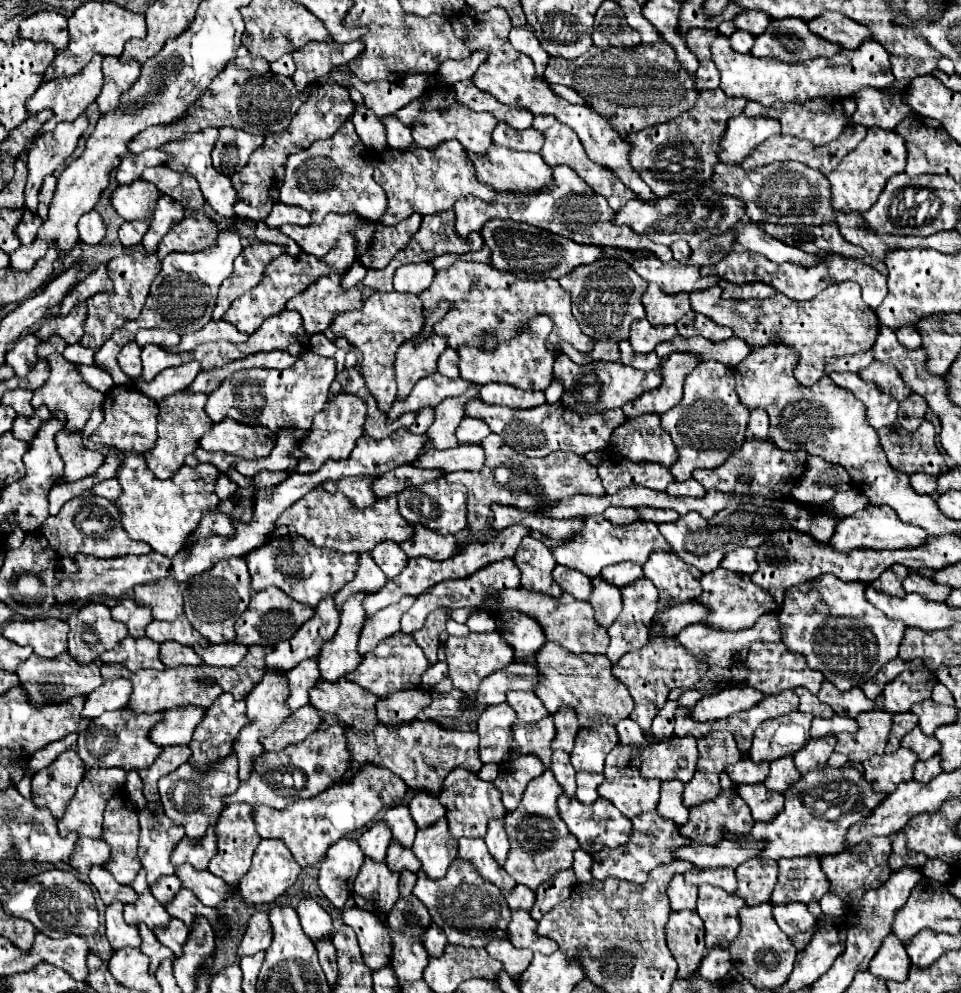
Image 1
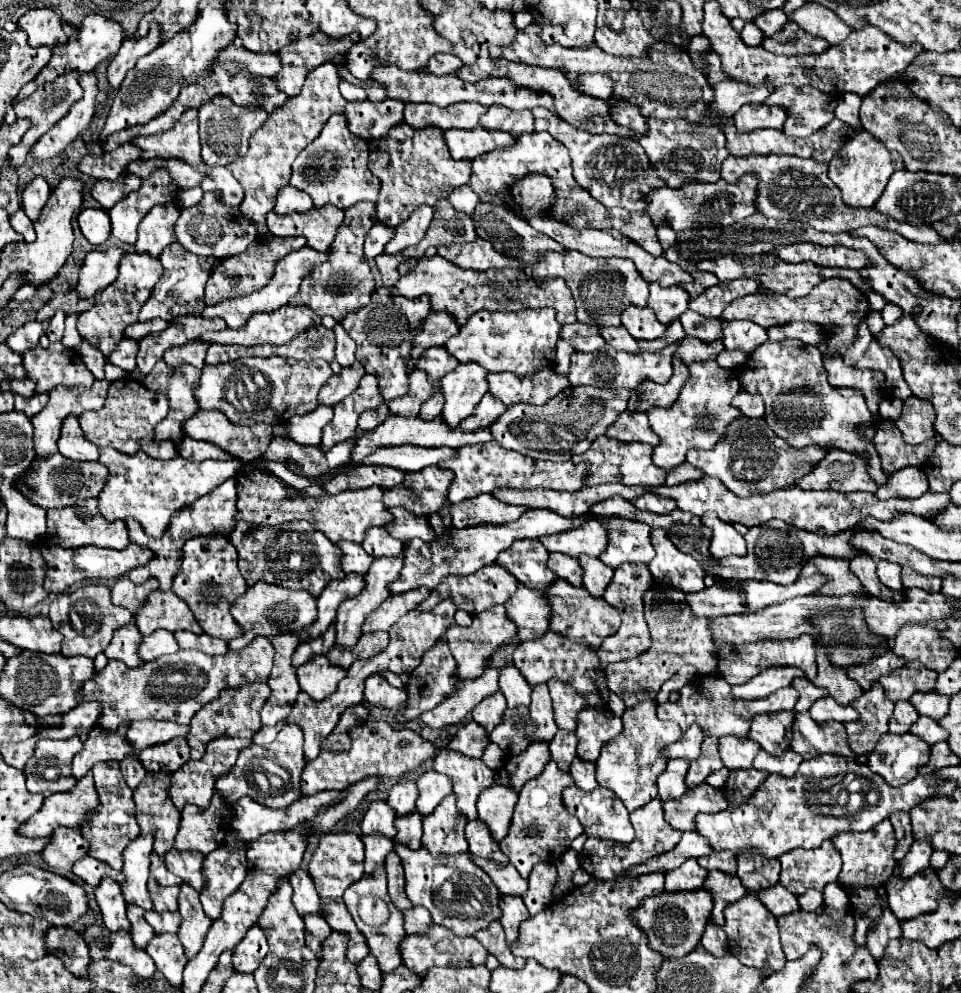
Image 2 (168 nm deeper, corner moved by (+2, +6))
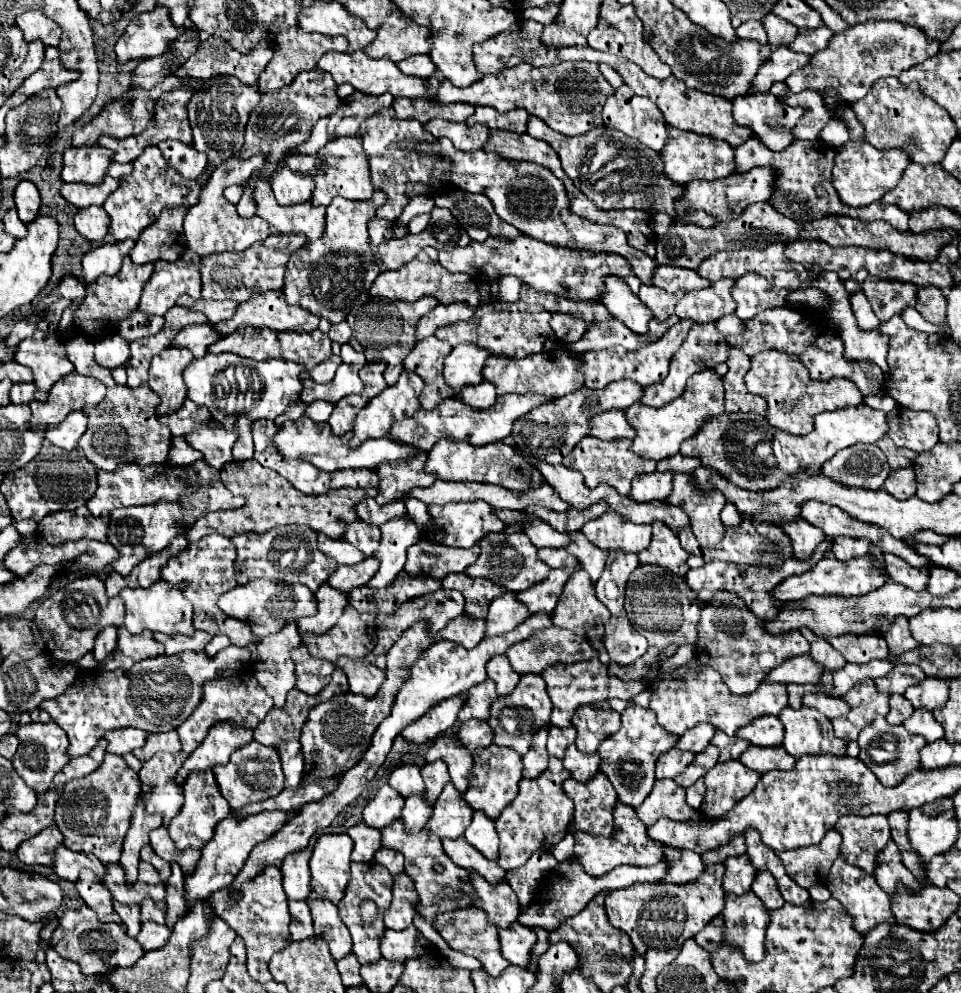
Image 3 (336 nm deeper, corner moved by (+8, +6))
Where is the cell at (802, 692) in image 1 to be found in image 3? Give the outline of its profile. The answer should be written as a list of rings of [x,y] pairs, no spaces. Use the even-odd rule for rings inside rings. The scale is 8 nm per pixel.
[[[800,684],[788,686],[790,708],[800,708],[800,706],[802,706],[802,696],[804,696],[804,692],[806,692],[806,690],[808,690],[808,686],[800,686]]]

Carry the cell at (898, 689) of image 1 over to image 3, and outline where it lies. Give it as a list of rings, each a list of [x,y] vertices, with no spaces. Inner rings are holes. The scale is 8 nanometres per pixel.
[[[904,664],[904,666],[894,666],[890,674],[882,676],[876,680],[876,688],[886,694],[904,694],[908,686],[914,686],[916,682],[924,680],[924,672],[918,666]]]

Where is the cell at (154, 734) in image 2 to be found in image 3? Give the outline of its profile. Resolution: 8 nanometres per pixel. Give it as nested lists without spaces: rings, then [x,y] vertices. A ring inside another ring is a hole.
[[[128,728],[128,730],[112,730],[108,734],[104,734],[104,738],[108,740],[108,748],[106,752],[116,754],[116,756],[124,756],[140,746],[144,746],[146,740],[146,732],[136,730],[136,728]]]

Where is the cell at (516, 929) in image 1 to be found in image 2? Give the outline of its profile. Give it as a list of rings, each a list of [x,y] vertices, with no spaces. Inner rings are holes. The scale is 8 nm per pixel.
[[[502,896],[502,918],[500,918],[500,924],[504,926],[504,932],[506,932],[506,942],[512,946],[518,936],[520,936],[520,924],[528,918],[528,910],[522,902],[520,896]]]

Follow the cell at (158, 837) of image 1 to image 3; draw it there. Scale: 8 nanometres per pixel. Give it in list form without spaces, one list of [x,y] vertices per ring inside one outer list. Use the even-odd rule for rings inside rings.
[[[182,750],[176,754],[160,752],[144,762],[142,770],[138,772],[142,796],[146,798],[146,810],[150,814],[164,814],[164,826],[168,826],[168,820],[172,820],[184,804],[182,786],[174,778],[188,756],[190,754]]]

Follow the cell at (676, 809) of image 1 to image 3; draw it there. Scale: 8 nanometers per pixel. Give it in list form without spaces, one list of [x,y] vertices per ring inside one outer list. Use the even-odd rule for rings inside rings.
[[[672,748],[664,752],[656,762],[656,778],[674,778],[694,760],[694,752]]]

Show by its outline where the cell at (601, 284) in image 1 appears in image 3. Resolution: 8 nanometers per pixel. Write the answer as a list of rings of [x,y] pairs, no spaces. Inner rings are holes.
[[[524,234],[514,240],[502,236],[488,236],[484,242],[470,242],[466,248],[442,250],[440,264],[448,272],[464,272],[470,274],[472,278],[480,278],[480,276],[500,278],[512,274],[536,290],[548,290],[564,298],[580,298],[586,302],[600,300],[600,290],[604,290],[604,278],[608,274],[616,274],[616,278],[624,278],[624,282],[632,286],[634,294],[638,294],[640,288],[640,280],[632,274],[632,268],[620,254],[562,248],[540,242],[536,238],[528,238]]]

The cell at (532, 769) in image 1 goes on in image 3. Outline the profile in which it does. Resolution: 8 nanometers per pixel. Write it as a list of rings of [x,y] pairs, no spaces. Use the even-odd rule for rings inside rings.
[[[548,726],[540,728],[530,744],[528,754],[522,758],[524,760],[524,778],[536,778],[540,776],[546,766],[548,766],[548,752],[546,752],[546,736],[548,736]]]

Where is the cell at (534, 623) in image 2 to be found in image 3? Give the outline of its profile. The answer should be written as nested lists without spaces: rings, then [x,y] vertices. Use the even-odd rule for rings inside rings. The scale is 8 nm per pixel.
[[[580,564],[572,570],[568,570],[568,568],[550,570],[550,574],[544,582],[538,582],[536,586],[532,586],[532,588],[518,594],[520,602],[524,602],[532,614],[534,612],[552,612],[556,608],[558,596],[562,594],[562,588],[564,588],[566,580],[578,570],[582,570]]]

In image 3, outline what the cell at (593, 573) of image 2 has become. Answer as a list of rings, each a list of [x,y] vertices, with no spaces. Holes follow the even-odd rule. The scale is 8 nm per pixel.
[[[580,530],[572,532],[568,536],[570,536],[570,542],[568,542],[566,550],[580,560],[584,570],[596,582],[596,578],[600,578],[600,574],[604,570],[604,552],[600,548],[596,548],[592,542],[588,542],[588,538],[584,538],[584,534]]]

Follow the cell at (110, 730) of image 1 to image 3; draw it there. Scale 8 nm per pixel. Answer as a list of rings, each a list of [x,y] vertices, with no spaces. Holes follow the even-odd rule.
[[[82,756],[68,762],[68,778],[74,778],[74,776],[78,778],[84,774],[90,774],[92,770],[96,770],[96,762],[92,762],[90,756]]]

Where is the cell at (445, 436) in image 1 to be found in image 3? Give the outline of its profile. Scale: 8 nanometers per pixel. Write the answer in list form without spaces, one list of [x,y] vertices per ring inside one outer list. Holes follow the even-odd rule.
[[[460,344],[456,346],[444,364],[444,378],[456,392],[466,384],[482,382],[482,368],[488,358],[488,350],[478,344]]]

